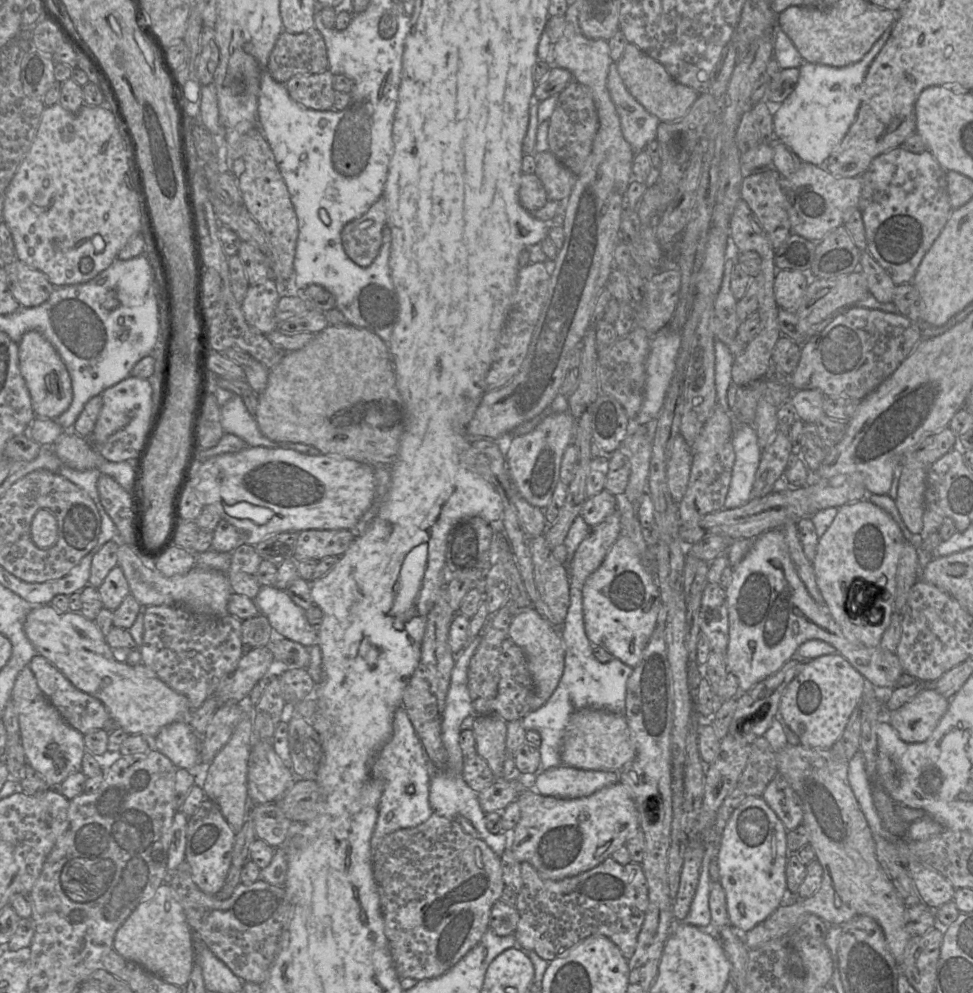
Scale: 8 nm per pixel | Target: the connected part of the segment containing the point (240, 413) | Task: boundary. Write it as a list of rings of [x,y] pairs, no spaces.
[[[239,395],[233,396],[220,407],[220,423],[224,433],[240,437],[248,444],[248,447],[281,448],[310,456],[322,455],[318,449],[309,445],[274,442],[263,436],[255,417],[249,413]]]

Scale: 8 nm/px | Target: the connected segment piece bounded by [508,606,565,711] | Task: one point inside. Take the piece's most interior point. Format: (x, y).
(542, 644)

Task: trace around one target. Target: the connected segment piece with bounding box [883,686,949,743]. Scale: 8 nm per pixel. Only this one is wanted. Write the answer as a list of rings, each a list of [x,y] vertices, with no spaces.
[[[927,686],[911,701],[883,716],[906,743],[925,742],[946,713],[949,700]]]

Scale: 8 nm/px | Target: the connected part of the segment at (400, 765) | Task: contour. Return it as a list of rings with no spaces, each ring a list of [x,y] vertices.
[[[399,706],[394,714],[392,736],[379,751],[372,765],[374,776],[384,782],[378,818],[371,837],[373,851],[387,834],[398,829],[416,827],[434,813],[429,802],[431,772],[428,758],[406,710]]]

